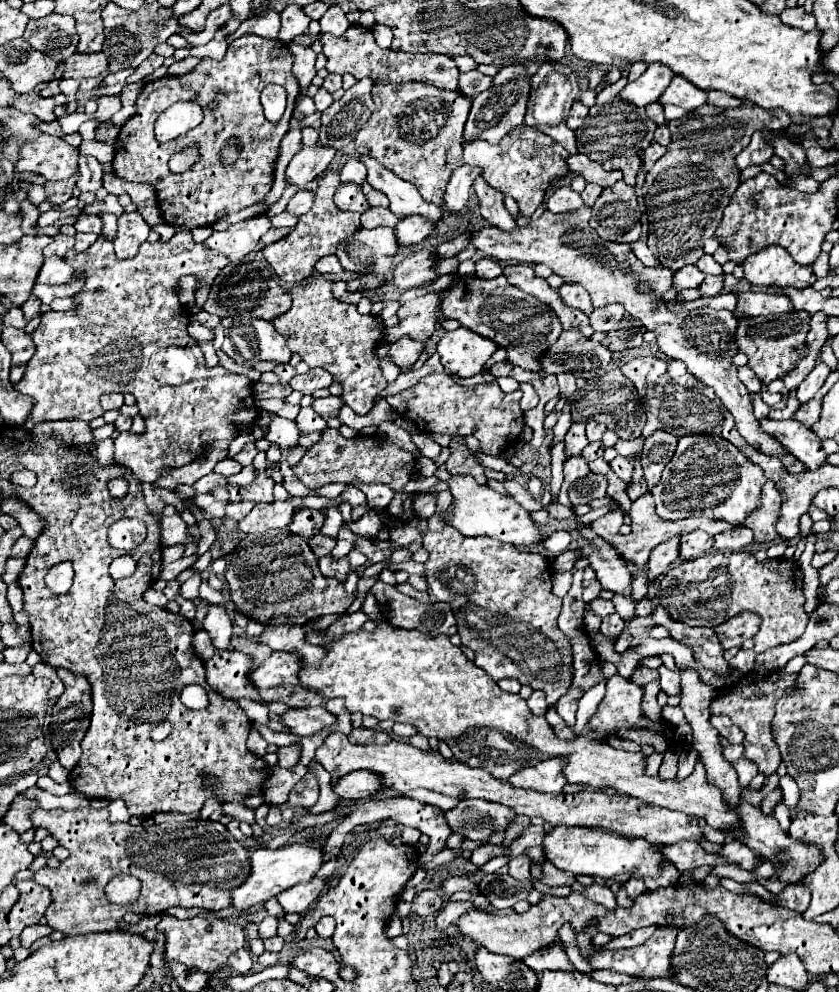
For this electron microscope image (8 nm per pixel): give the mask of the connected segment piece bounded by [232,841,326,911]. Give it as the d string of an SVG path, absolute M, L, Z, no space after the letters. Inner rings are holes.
M312 841L282 845L278 849L256 849L250 855L252 873L250 873L248 881L244 881L238 889L232 891L232 905L238 911L246 911L258 903L266 903L270 897L274 897L274 895L278 895L298 883L310 881L318 873L318 869L322 867L324 855L326 855L326 849L316 847Z

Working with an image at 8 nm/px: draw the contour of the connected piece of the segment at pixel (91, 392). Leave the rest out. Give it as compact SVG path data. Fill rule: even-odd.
M184 227L178 229L176 235L166 243L142 243L134 259L118 259L112 243L104 241L100 235L98 241L84 253L68 251L64 261L70 263L74 271L82 269L82 275L86 277L84 289L72 297L76 309L66 313L44 313L40 317L40 325L32 333L36 353L26 363L26 373L20 385L16 385L20 393L34 399L34 409L26 421L26 429L32 429L40 421L79 419L90 422L105 412L102 408L96 408L100 395L112 391L132 393L138 401L140 415L144 417L146 431L142 435L130 430L120 433L114 439L114 461L128 467L140 483L154 483L160 469L182 467L198 459L206 443L214 449L226 449L240 433L240 429L234 429L234 425L248 427L256 419L258 409L252 401L250 379L222 367L206 367L198 341L186 331L190 313L180 305L176 295L180 277L184 275L194 275L200 282L200 288L211 285L214 277L228 263L224 255L196 243L192 233Z

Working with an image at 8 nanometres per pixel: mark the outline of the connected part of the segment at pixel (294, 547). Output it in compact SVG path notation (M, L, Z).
M290 531L274 537L254 533L240 539L230 555L224 579L236 611L264 625L304 625L328 613L344 613L354 601L344 583L320 573L318 557L310 551L306 539Z

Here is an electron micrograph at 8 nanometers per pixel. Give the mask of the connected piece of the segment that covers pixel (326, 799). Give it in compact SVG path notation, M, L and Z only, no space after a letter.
M312 759L312 761L308 763L308 771L312 771L312 773L318 777L318 783L320 783L320 799L318 799L318 803L316 803L314 807L310 807L308 811L314 813L314 815L324 813L324 811L330 811L334 805L340 803L340 801L336 799L336 795L332 793L332 787L330 787L330 779L332 779L332 777L322 769L322 765L318 765L316 759Z

